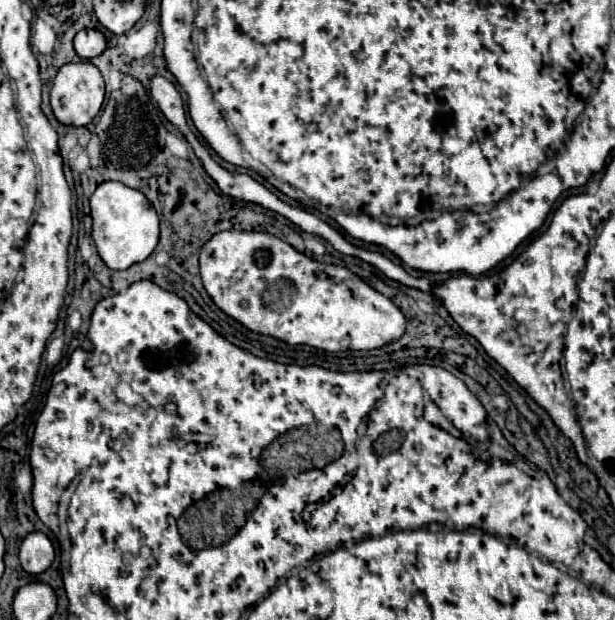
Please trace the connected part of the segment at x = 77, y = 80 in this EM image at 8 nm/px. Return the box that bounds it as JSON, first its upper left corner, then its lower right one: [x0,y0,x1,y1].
[50,63,104,127]

